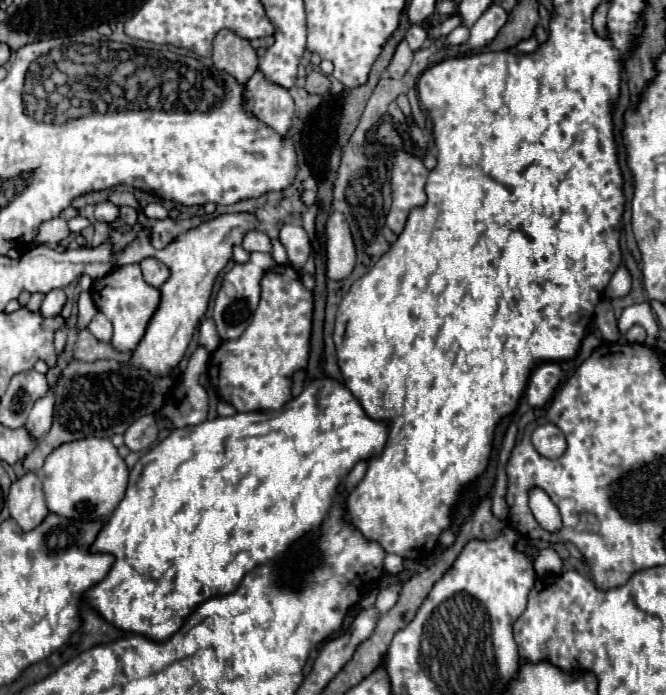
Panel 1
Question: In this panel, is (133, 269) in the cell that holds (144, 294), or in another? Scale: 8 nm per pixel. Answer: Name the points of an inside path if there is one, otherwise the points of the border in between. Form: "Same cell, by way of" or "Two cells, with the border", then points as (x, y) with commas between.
Same cell, by way of (128, 281)

